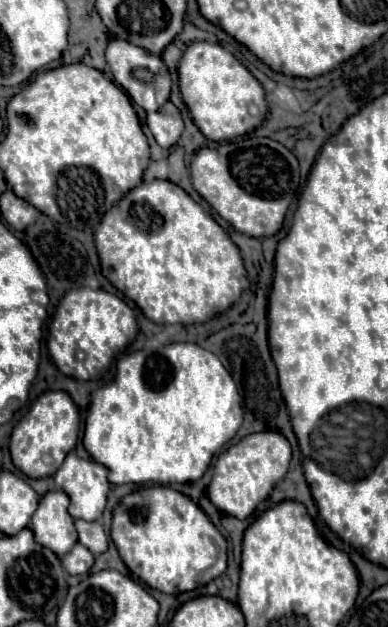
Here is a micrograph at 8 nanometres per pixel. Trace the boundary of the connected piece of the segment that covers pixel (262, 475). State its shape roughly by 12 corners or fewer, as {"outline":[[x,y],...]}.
{"outline":[[260,431],[220,453],[210,501],[246,519],[288,471],[292,449]]}

